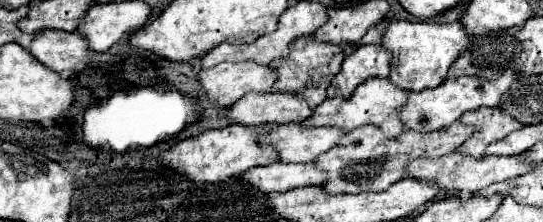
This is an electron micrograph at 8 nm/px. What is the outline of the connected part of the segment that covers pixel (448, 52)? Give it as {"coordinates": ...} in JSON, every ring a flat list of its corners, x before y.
{"coordinates":[[393,21,385,33,381,45,391,51,389,79,407,91,423,91,427,87,441,85,451,63,469,45,469,35,461,23,431,23,431,21]]}

